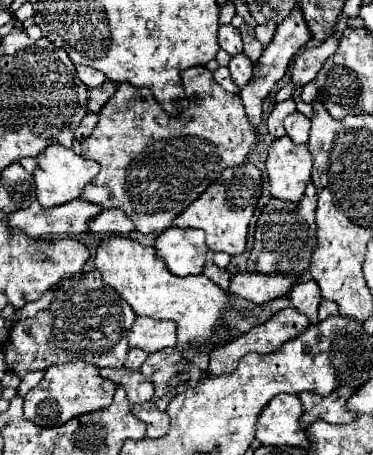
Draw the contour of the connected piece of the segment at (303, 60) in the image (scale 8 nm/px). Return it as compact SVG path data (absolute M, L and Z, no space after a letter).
M339 17L337 23L335 23L335 33L323 41L321 47L313 47L313 49L305 49L293 63L293 69L291 69L291 81L297 85L297 87L305 87L307 83L311 83L317 75L317 71L323 67L325 59L331 57L335 51L337 51L337 45L339 45L339 37L343 33L343 29L347 27L345 25L347 17Z

